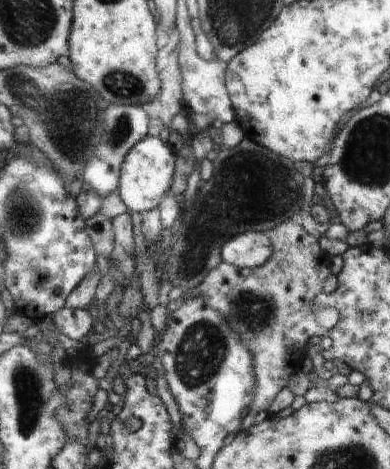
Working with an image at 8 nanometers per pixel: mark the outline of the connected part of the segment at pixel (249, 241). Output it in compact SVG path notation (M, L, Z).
M244 232L222 246L224 262L242 269L262 266L273 256L273 243L265 232Z

